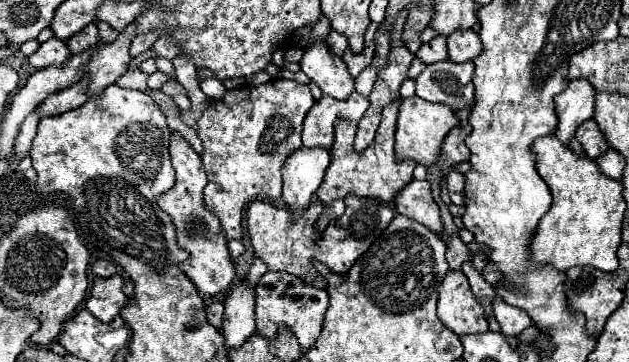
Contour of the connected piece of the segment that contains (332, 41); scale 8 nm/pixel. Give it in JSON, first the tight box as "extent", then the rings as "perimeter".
{"extent":[325,31,347,57],"perimeter":[[[331,31],[325,43],[327,43],[329,51],[331,51],[333,55],[337,55],[337,57],[341,57],[343,51],[345,51],[345,47],[347,47],[347,39],[345,39],[343,35],[339,35],[337,31]]]}

